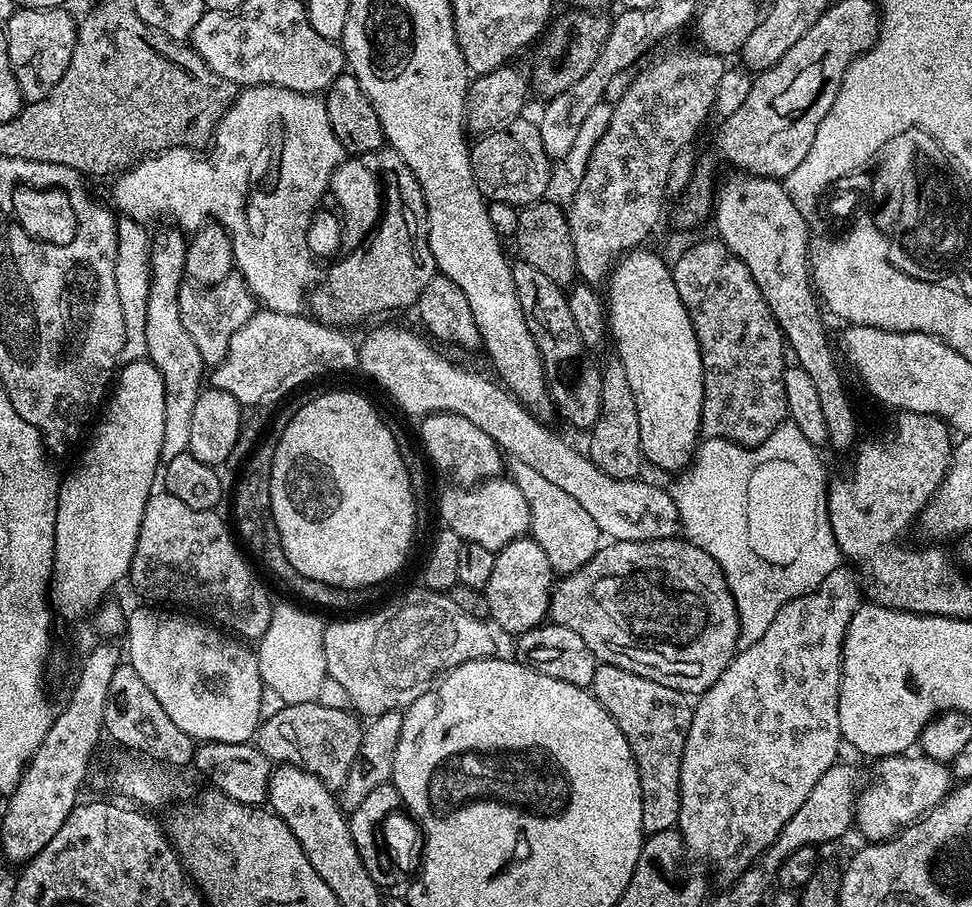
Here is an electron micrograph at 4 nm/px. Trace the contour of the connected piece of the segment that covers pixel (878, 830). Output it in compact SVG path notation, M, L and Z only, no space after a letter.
M923 754L881 756L872 768L868 785L859 789L856 798L855 827L868 842L883 842L900 835L905 828L928 815L942 803L954 784L949 765Z

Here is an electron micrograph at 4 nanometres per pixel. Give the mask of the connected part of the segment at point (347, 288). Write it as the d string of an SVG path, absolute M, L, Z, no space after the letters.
M395 200L385 203L384 211L381 213L378 224L376 224L369 240L363 248L351 251L344 260L334 265L326 280L326 286L319 285L312 292L314 300L312 306L314 312L313 317L325 325L345 326L344 324L354 324L364 318L368 318L378 312L392 310L394 308L412 307L419 301L422 290L425 289L427 282L433 273L426 270L418 272L418 264L416 262L417 255L413 238L410 238L408 228L406 226L407 213L404 209L402 200Z

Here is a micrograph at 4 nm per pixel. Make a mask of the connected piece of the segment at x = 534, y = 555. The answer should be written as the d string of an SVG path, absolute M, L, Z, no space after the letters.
M533 538L510 541L505 548L496 552L490 582L482 589L482 596L488 599L488 612L493 620L491 623L497 629L500 627L502 631L513 634L540 627L548 616L550 589L553 584L554 573L542 546Z

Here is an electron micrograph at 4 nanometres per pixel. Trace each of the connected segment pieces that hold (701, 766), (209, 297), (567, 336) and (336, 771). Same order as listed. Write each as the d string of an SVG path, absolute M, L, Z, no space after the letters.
M841 566L832 571L824 581L812 592L802 594L782 606L770 622L770 630L758 638L749 648L740 648L735 658L726 666L726 670L708 687L707 692L699 697L700 701L695 701L690 730L686 738L686 746L682 750L682 770L680 771L680 822L678 831L684 837L684 847L689 853L692 852L700 860L705 860L708 864L713 864L728 882L735 881L747 868L753 867L778 838L782 826L794 818L798 806L810 798L810 790L818 786L818 778L826 774L832 765L837 763L842 745L840 735L840 719L838 718L838 702L840 701L840 677L844 667L844 639L848 633L848 627L852 621L852 616L862 607L862 588L856 585L856 576L852 572L847 572L847 567Z
M240 274L233 275L225 283L213 284L202 292L204 293L197 298L196 304L189 308L187 305L182 326L186 326L186 334L194 338L194 346L198 346L198 354L202 354L205 366L215 366L226 358L231 336L258 311L258 301Z
M521 259L512 264L512 277L522 314L526 318L526 326L530 326L530 334L535 336L536 344L540 348L540 358L547 365L546 375L549 381L559 380L562 372L556 364L572 364L586 355L582 338L574 326L574 317L570 314L565 289L550 282L550 278L542 274L542 270L537 270Z
M315 700L285 704L274 718L263 721L257 728L254 745L277 765L301 768L329 786L339 786L346 782L346 774L350 774L350 766L360 754L364 728L355 718L348 708L334 710Z

